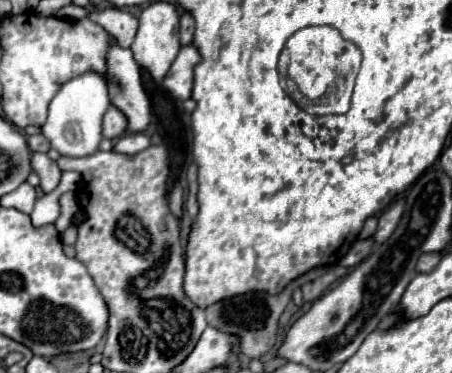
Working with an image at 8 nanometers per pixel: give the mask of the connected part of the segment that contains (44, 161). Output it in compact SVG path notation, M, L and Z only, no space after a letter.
M35 152L31 158L31 166L33 166L35 174L41 178L41 190L43 192L51 192L59 184L61 170L59 170L57 162L51 160L47 154Z

